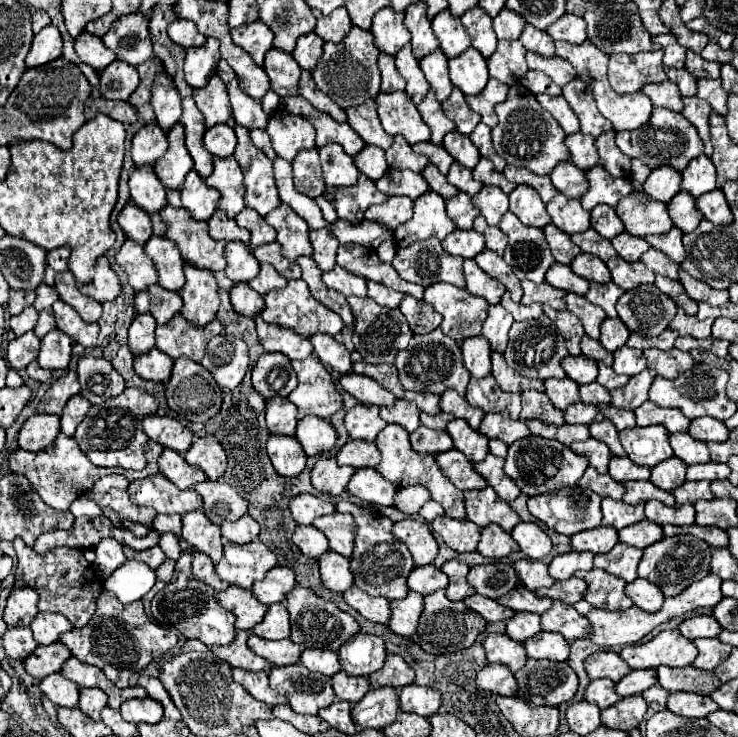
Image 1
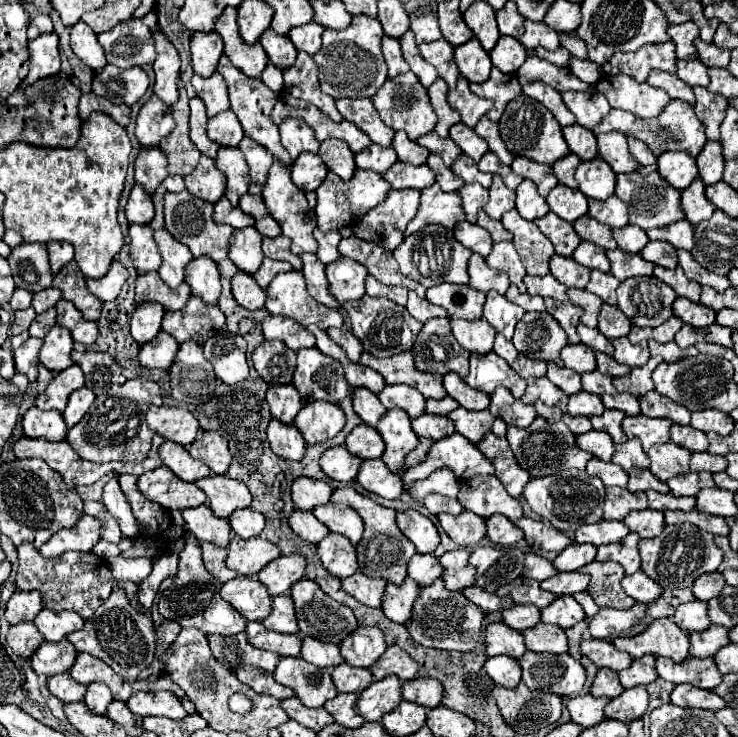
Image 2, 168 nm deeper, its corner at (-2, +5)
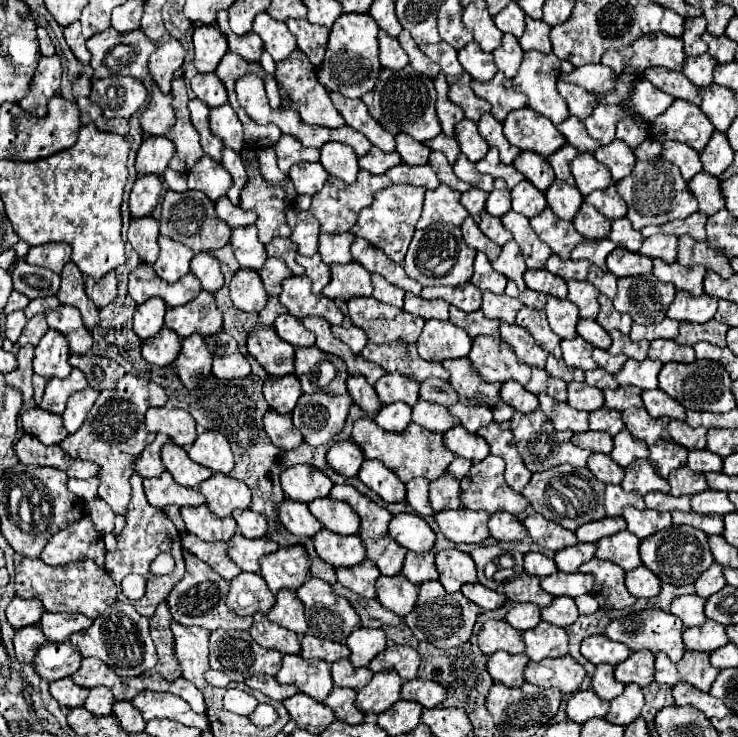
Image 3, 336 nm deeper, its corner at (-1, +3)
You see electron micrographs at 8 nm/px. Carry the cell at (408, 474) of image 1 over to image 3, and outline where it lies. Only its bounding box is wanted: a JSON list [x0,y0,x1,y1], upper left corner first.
[375,403,411,433]

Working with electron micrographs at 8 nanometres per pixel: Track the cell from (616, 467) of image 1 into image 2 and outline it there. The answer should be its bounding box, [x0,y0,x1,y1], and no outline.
[612,441,650,471]

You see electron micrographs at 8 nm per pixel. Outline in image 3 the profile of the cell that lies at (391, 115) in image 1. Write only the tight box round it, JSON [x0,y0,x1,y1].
[363,65,441,141]

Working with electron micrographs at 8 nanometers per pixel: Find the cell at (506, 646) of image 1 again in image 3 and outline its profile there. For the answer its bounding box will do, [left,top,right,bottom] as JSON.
[477,621,525,655]

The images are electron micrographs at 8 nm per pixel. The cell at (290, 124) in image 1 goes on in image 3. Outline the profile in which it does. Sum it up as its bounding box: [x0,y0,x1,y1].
[273,135,319,171]

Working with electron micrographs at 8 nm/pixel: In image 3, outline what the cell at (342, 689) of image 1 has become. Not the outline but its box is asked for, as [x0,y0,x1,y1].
[331,659,373,691]

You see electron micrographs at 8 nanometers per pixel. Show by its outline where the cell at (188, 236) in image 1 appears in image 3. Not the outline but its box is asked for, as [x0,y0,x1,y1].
[161,191,231,253]

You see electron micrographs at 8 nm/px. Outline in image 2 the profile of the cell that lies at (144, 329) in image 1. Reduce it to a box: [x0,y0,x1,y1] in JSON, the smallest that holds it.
[130,303,164,345]

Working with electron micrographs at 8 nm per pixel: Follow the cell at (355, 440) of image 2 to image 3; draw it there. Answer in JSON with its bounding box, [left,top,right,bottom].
[351,419,455,483]

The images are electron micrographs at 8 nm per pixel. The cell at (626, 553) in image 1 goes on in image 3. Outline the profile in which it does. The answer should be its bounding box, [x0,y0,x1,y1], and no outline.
[595,529,641,571]

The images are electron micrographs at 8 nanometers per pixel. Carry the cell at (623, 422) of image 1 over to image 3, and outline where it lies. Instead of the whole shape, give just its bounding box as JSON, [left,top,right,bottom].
[603,387,643,411]

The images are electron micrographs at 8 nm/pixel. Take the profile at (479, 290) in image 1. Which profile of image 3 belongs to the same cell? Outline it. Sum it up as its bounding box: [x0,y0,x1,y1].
[471,253,507,293]

